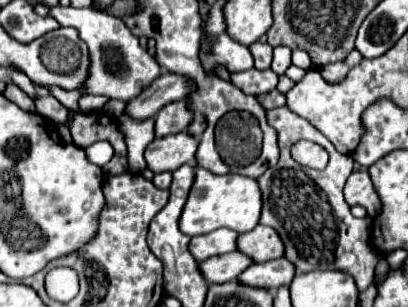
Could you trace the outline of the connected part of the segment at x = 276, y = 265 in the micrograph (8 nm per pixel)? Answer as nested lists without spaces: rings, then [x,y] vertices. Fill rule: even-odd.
[[[277,258],[261,264],[251,264],[247,272],[241,272],[237,282],[253,288],[265,288],[265,290],[277,290],[279,286],[285,286],[293,280],[295,268],[289,260]]]

